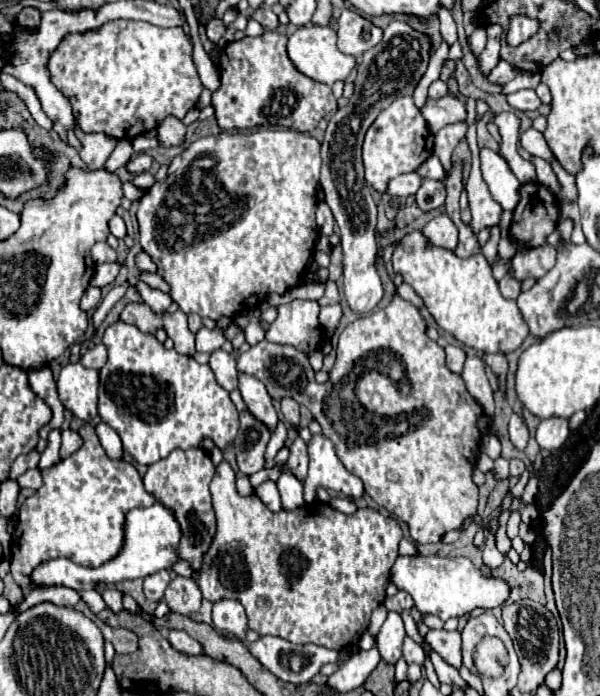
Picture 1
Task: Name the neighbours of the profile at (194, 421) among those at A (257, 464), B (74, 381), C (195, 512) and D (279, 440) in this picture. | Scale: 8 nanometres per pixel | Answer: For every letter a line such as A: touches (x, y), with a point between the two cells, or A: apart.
A: touches (237, 428)
B: touches (98, 392)
C: touches (171, 450)
D: apart

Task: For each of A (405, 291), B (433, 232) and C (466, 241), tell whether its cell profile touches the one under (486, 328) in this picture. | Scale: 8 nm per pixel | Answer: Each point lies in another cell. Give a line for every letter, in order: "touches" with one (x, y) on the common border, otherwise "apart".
A: touches (415, 293)
B: touches (434, 245)
C: touches (465, 257)

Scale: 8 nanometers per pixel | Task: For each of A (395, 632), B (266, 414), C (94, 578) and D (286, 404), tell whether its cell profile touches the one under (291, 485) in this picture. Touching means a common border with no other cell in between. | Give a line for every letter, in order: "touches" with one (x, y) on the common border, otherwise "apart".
A: apart
B: apart
C: apart
D: apart

